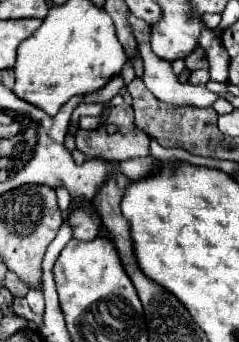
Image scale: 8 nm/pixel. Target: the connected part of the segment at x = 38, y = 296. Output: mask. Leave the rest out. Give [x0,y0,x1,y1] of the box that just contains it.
[25,290,45,314]

